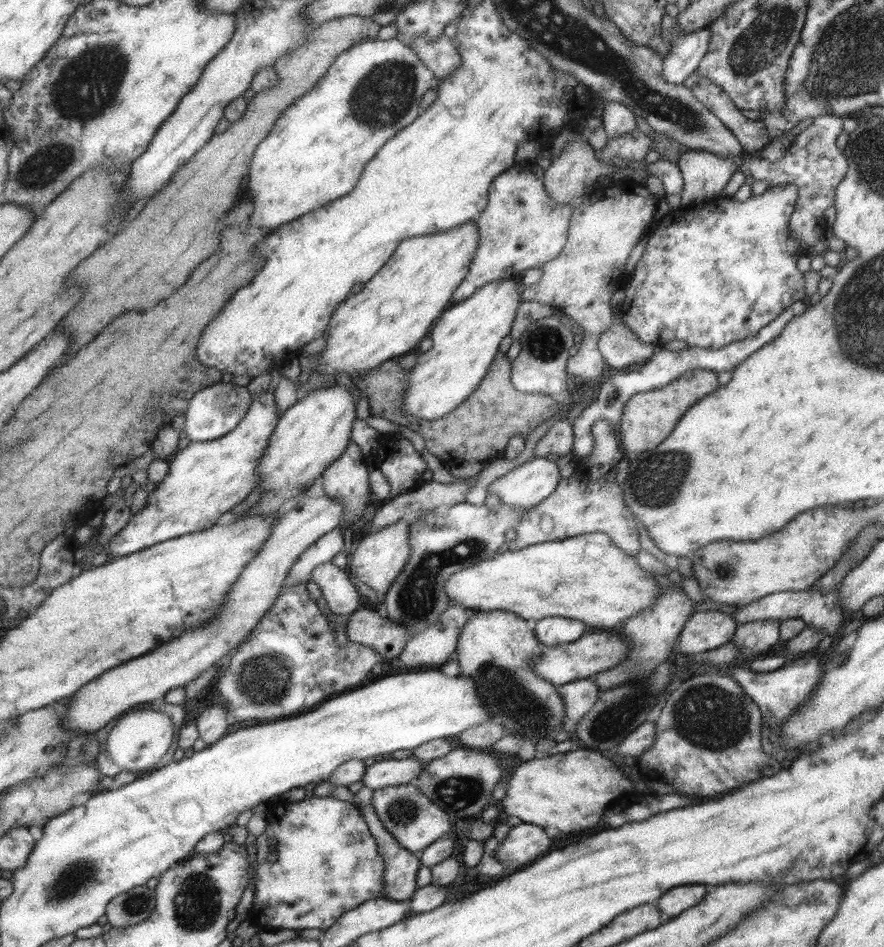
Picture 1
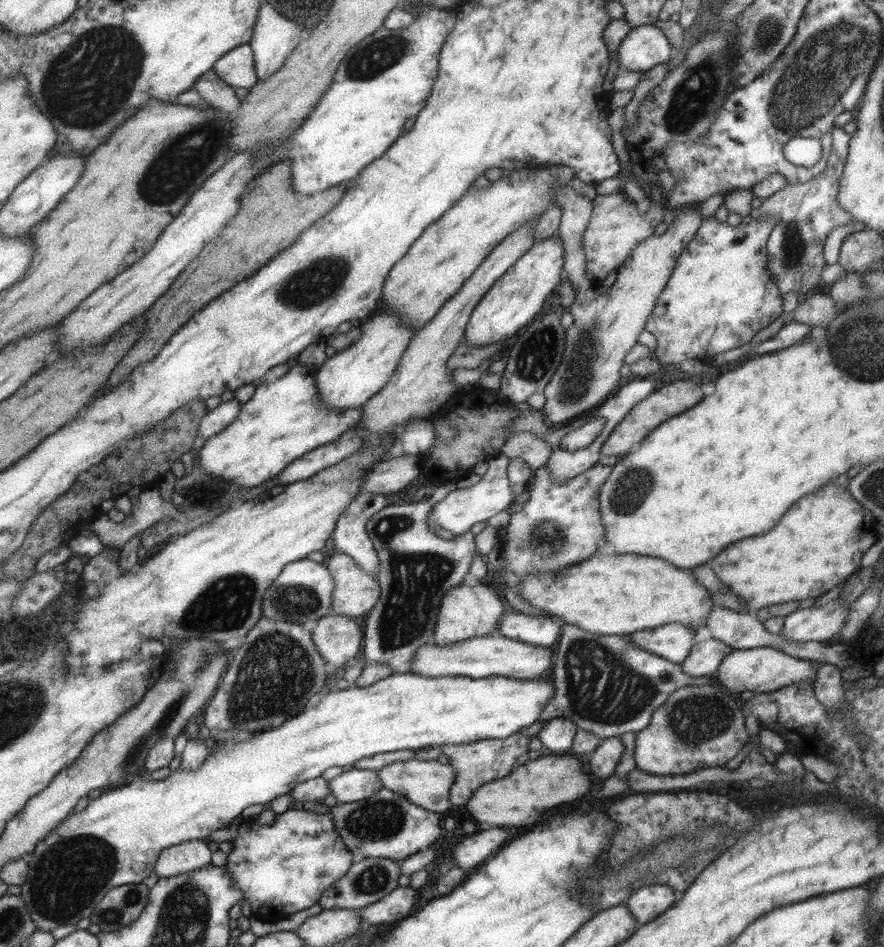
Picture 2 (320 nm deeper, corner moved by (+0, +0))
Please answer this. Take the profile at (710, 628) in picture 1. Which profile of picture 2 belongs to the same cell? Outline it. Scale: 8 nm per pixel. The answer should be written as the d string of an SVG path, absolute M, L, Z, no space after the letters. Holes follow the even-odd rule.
M672 623L625 634L637 648L679 664L688 655L695 633L689 627Z

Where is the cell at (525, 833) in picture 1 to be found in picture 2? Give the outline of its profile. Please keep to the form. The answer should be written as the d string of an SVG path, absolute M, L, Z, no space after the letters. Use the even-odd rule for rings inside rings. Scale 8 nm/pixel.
M489 828L477 834L470 834L455 844L452 856L455 866L467 870L473 868L495 854L507 842L507 832L503 828Z

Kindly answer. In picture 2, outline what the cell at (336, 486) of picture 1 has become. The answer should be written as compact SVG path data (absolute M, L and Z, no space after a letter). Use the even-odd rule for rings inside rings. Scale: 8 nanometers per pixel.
M359 492L355 501L339 515L331 534L336 552L347 555L363 573L371 576L377 575L378 558L365 533L365 524L386 505L387 500L381 494Z

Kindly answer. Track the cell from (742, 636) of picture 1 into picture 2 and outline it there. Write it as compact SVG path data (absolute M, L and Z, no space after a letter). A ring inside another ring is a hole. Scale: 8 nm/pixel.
M713 638L690 646L688 655L678 664L689 676L707 676L717 670L719 661L731 650L730 646Z

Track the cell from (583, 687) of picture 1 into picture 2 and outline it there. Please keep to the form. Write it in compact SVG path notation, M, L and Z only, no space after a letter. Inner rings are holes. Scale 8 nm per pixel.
M558 716L547 720L535 736L551 754L568 753L577 729L569 718Z

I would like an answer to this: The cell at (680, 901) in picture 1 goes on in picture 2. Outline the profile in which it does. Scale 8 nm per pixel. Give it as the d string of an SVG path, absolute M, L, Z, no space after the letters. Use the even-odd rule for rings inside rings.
M664 884L643 885L626 898L623 903L632 919L640 926L659 916L674 904L674 890Z

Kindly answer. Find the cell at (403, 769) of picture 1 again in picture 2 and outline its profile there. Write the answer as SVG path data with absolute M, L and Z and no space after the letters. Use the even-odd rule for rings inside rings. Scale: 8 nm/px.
M361 769L347 770L327 781L328 792L338 803L363 800L382 786L377 772Z

